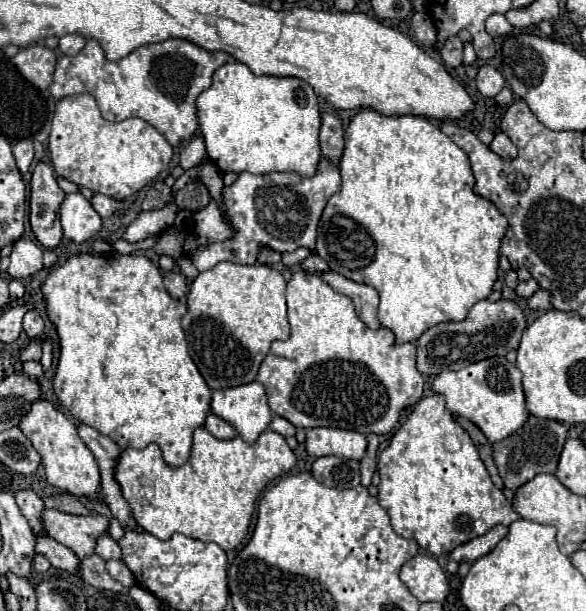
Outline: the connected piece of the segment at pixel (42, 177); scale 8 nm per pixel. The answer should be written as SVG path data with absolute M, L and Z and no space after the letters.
M40 161L32 173L30 193L30 227L36 239L54 249L62 239L62 227L58 219L58 207L64 199L64 191L54 179L52 165Z

